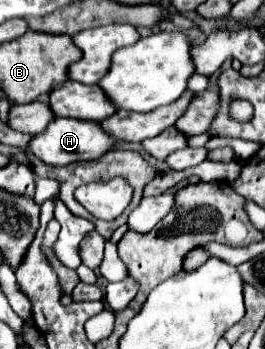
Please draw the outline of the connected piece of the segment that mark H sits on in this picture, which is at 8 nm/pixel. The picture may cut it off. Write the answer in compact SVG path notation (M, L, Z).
M55 118L45 132L35 134L29 140L27 150L35 154L41 162L49 166L67 166L73 162L83 162L83 160L97 160L105 152L113 148L115 140L111 140L109 134L103 132L99 122L85 122L85 120L71 120L71 118Z

